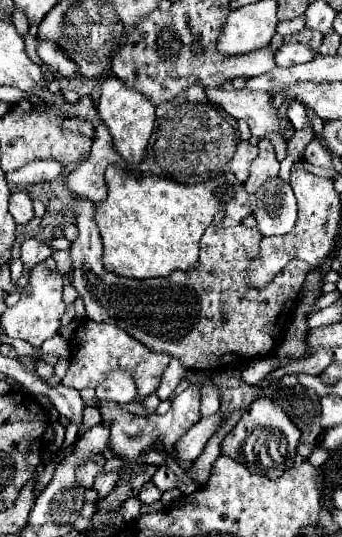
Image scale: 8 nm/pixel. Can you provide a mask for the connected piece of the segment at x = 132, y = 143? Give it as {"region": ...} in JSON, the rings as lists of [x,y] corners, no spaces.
{"region":[[[107,78],[101,86],[101,98],[97,104],[97,114],[99,114],[101,122],[109,128],[111,138],[113,138],[113,148],[127,162],[127,168],[137,170],[141,160],[143,160],[143,152],[147,148],[151,132],[153,132],[155,106],[147,98],[143,98],[143,94],[127,88],[117,78]]]}

